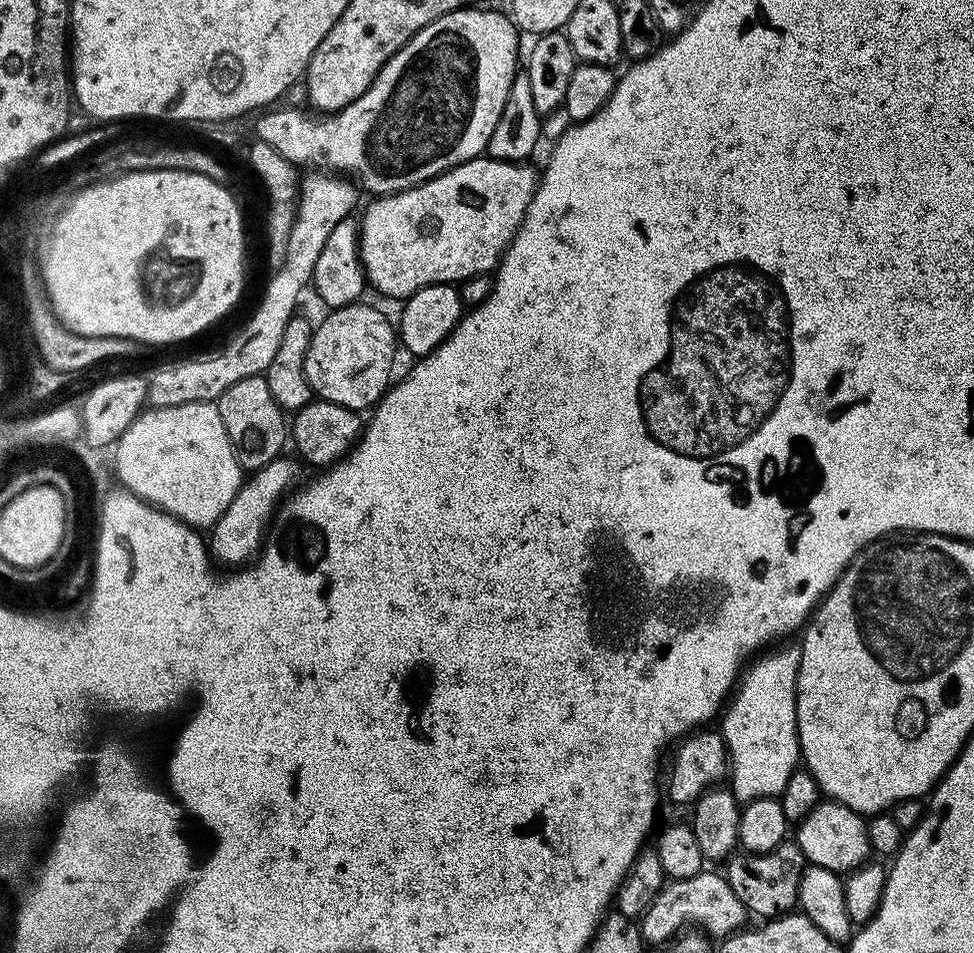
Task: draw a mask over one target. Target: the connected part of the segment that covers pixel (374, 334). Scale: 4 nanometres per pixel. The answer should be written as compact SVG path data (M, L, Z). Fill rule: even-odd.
M365 302L333 308L321 324L315 325L304 373L308 387L321 400L363 413L379 404L390 387L392 363L396 360L398 332L376 308Z

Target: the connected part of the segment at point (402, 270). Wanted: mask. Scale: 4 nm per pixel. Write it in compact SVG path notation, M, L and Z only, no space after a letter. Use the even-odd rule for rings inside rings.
M481 154L404 192L376 196L364 217L358 220L360 263L364 265L367 283L371 287L373 284L382 295L393 296L400 302L431 284L455 285L472 276L491 273L516 236L536 193L538 172L530 165L528 162L493 160L491 156Z

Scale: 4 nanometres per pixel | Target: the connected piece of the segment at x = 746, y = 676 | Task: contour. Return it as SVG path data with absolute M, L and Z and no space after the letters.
M796 646L780 647L773 647L764 654L769 656L761 655L743 669L723 709L719 721L721 724L718 724L730 761L730 787L741 806L756 799L779 797L802 760L796 725L796 679L800 669L800 649Z

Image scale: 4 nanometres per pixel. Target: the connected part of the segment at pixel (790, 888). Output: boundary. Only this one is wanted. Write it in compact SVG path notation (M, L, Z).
M783 842L768 853L733 855L727 861L726 867L726 879L730 890L738 894L738 898L753 917L775 918L791 913L797 907L796 895L806 861L802 850L795 842Z

